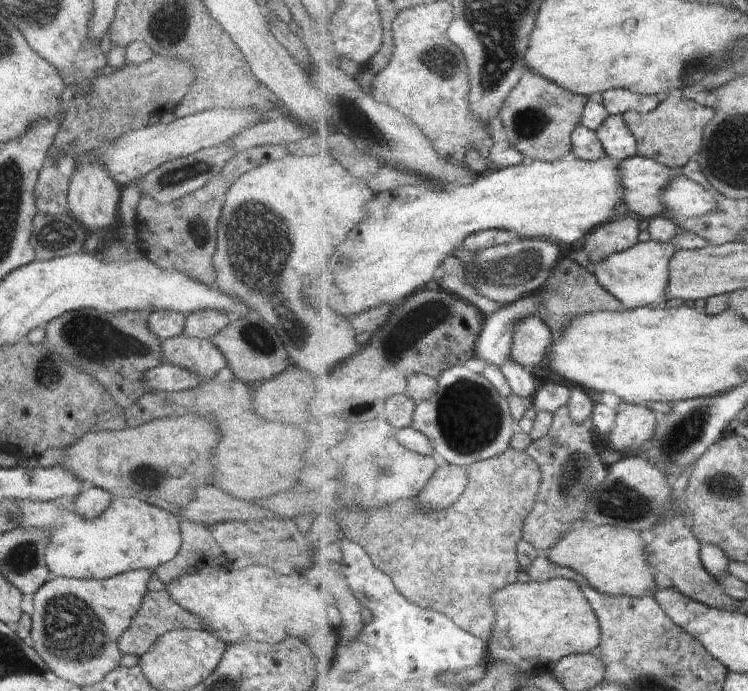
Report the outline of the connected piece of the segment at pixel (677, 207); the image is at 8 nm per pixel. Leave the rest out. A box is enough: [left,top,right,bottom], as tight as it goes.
[664,171,717,229]

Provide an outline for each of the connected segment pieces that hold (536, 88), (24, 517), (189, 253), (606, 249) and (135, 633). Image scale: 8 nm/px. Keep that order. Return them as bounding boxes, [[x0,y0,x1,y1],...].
[[500,69,590,161],[17,497,183,579],[133,145,295,290],[584,218,640,267],[117,591,206,657]]

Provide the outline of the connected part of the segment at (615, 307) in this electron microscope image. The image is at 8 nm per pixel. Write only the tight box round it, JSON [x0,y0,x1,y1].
[539,257,627,339]

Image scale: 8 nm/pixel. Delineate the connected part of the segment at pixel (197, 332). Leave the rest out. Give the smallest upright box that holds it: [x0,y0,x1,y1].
[183,309,230,339]

